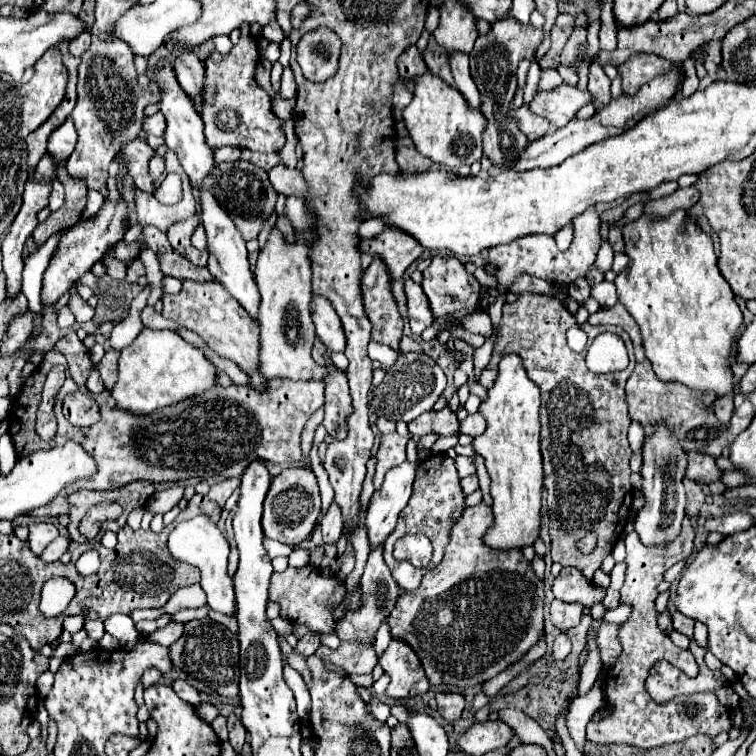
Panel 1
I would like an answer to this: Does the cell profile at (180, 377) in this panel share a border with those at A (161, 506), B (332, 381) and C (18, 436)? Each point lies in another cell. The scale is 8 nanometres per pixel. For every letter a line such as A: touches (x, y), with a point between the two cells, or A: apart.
A: apart
B: apart
C: touches (155, 408)

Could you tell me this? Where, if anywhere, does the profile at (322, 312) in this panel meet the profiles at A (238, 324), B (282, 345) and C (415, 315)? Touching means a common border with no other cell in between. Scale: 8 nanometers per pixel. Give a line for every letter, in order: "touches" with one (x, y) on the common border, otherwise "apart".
A: apart
B: touches (311, 316)
C: apart

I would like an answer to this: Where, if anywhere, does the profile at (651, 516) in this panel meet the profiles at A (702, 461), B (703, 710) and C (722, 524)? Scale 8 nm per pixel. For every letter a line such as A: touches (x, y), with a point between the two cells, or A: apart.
A: touches (686, 465)
B: touches (664, 543)
C: apart

